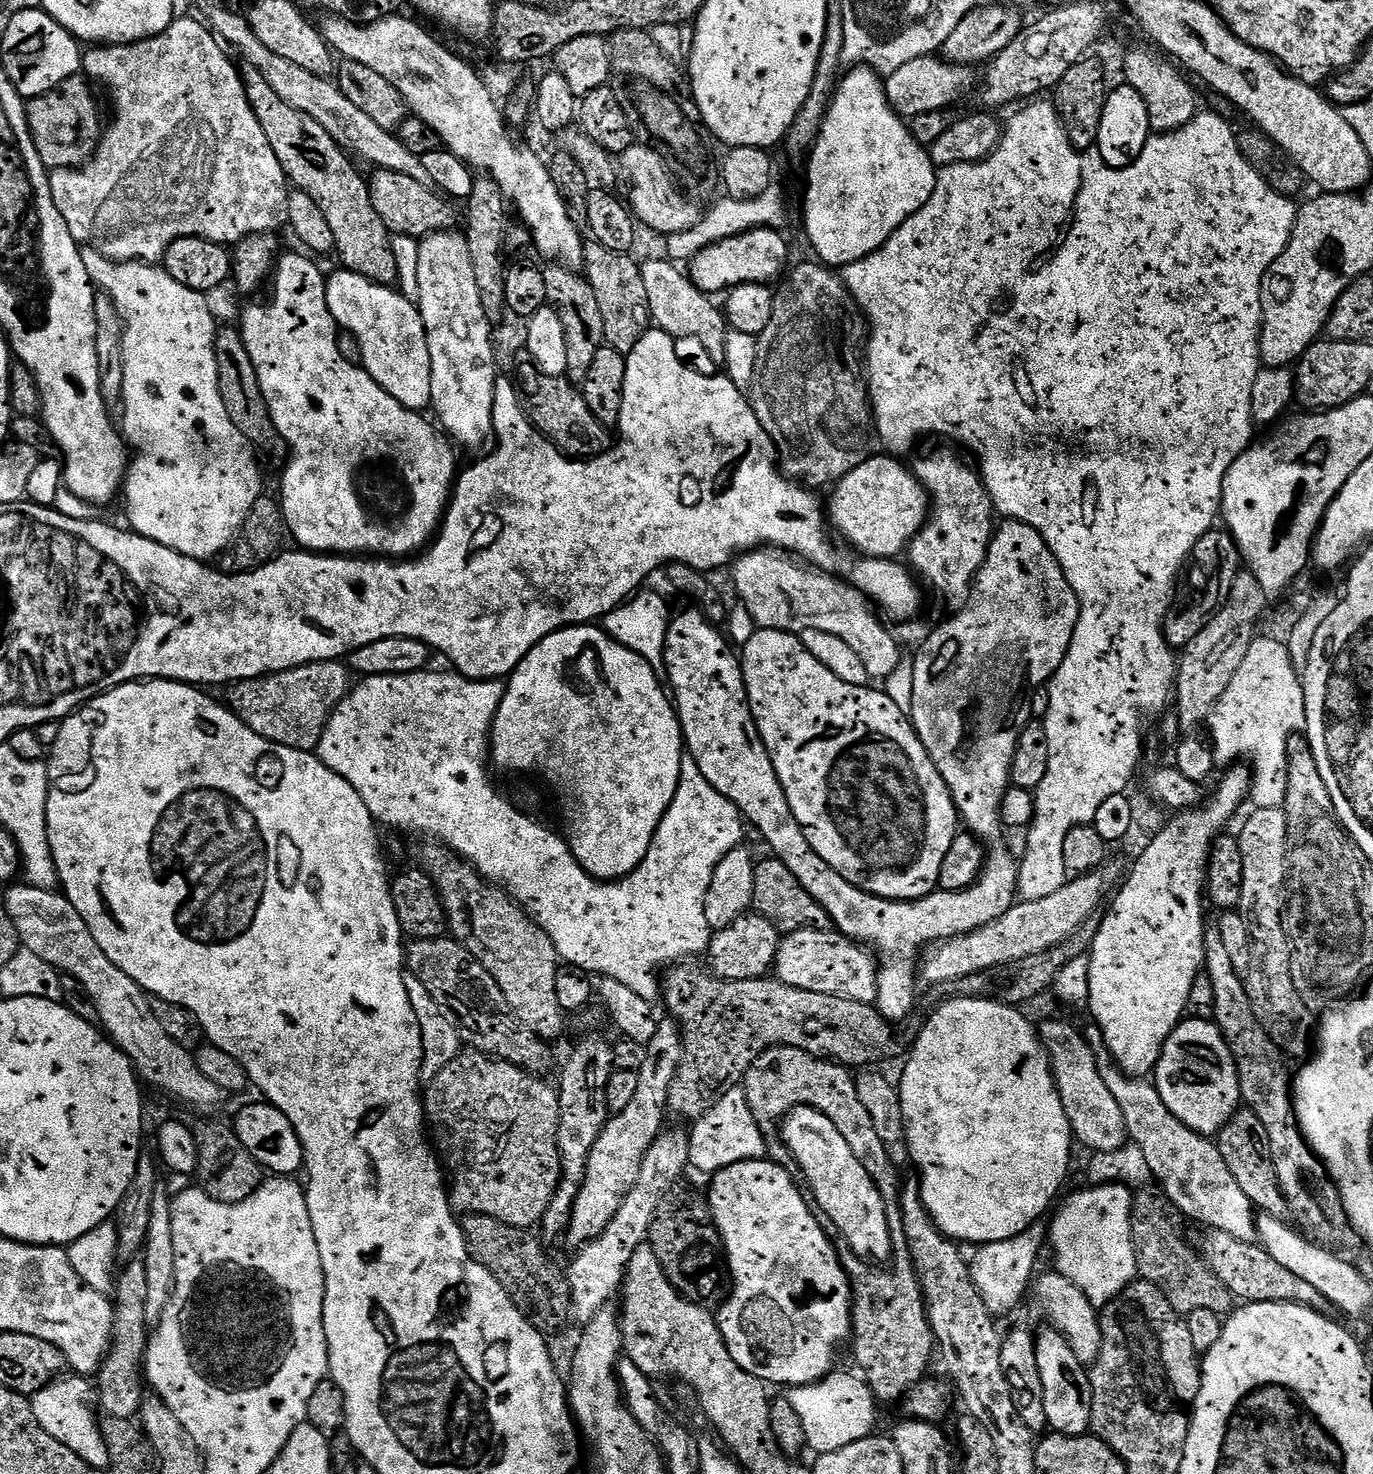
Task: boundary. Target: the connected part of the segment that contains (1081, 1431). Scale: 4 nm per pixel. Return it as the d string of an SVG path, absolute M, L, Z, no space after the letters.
M1047 1330L1036 1336L1038 1374L1042 1378L1042 1390L1046 1402L1048 1428L1063 1436L1082 1436L1091 1429L1092 1387L1088 1381L1089 1369L1078 1362L1078 1354L1070 1348L1070 1342L1061 1332Z

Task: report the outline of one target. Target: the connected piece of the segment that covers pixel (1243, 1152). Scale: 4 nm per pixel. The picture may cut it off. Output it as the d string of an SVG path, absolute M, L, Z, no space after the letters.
M1247 1108L1239 1109L1222 1131L1217 1133L1216 1145L1223 1161L1234 1174L1235 1181L1238 1182L1242 1192L1250 1198L1253 1207L1267 1216L1287 1221L1291 1217L1289 1204L1281 1190L1278 1174L1274 1168L1266 1128L1259 1121L1258 1116Z

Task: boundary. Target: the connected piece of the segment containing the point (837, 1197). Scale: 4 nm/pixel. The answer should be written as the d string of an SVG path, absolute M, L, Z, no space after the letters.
M794 1108L784 1117L782 1127L784 1144L792 1151L801 1174L812 1187L811 1199L815 1207L828 1215L827 1223L840 1231L841 1238L852 1247L854 1255L864 1260L891 1261L894 1256L892 1231L886 1218L884 1199L878 1186L874 1186L874 1178L866 1174L866 1166L858 1162L854 1150L850 1150L846 1138L842 1138L838 1126L818 1110Z

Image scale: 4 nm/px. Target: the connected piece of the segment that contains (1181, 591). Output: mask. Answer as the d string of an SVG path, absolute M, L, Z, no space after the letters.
M1213 530L1198 538L1190 559L1182 569L1171 608L1164 619L1164 640L1174 650L1183 650L1193 642L1224 604L1231 584L1241 571L1240 547L1227 530Z

